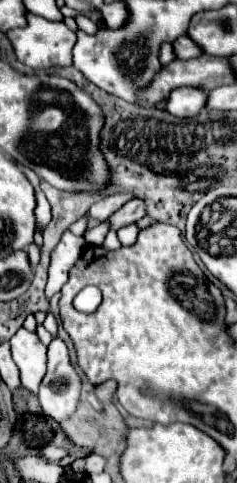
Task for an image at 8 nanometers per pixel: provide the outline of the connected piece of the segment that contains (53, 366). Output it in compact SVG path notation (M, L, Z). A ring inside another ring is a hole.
M53 339L47 349L47 375L39 387L39 403L47 417L55 421L67 419L79 401L81 379L71 367L67 345L61 339Z

